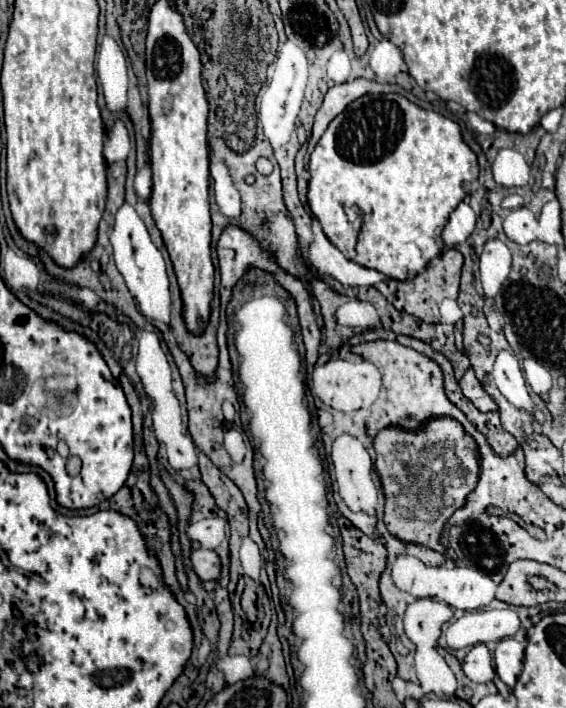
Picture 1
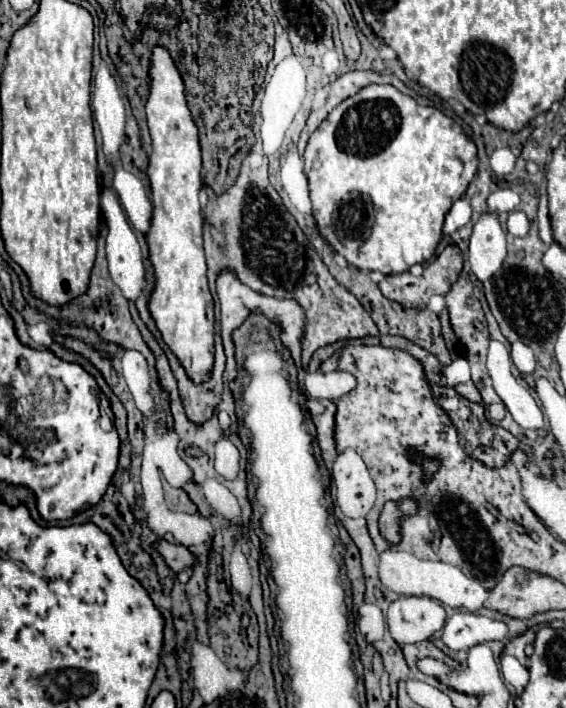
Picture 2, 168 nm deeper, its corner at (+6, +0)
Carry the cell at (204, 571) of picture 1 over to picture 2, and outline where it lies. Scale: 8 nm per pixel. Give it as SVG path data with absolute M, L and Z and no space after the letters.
M158 540L158 542L154 542L154 550L164 558L168 568L172 568L174 572L180 572L194 564L194 556L186 546L168 544L166 540Z

